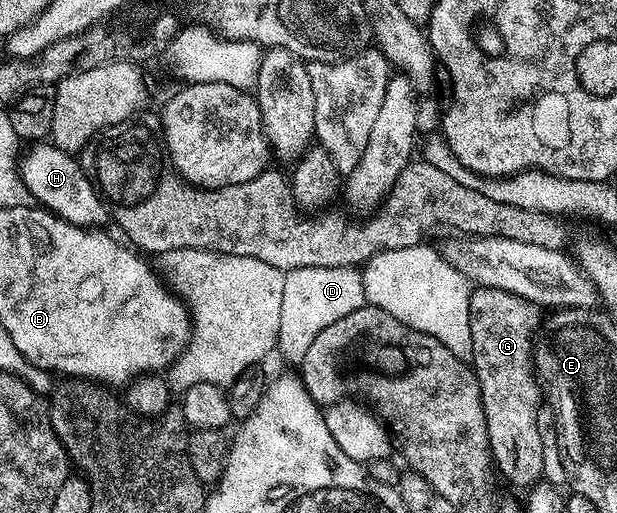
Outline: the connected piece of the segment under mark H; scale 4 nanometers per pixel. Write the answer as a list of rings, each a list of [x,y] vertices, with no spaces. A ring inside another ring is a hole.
[[[37,143],[29,154],[24,154],[20,164],[21,177],[33,195],[34,202],[48,209],[56,217],[62,217],[68,225],[105,227],[110,224],[111,214],[91,178],[81,169],[81,162],[72,153],[64,153],[52,143]]]

